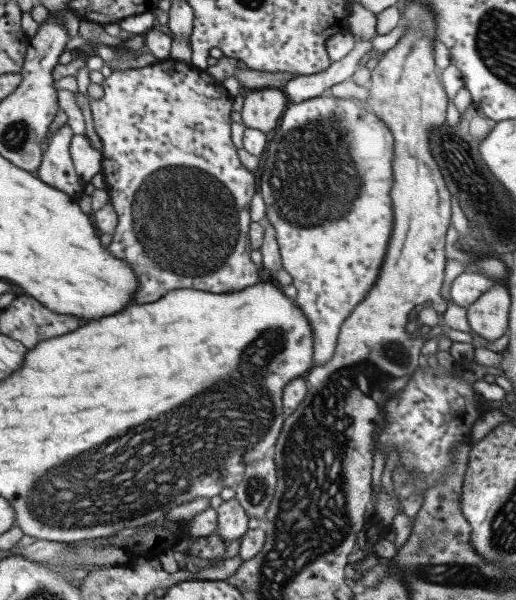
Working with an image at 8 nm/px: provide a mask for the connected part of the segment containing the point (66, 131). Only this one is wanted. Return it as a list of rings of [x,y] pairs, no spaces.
[[[66,124],[53,135],[48,135],[48,146],[42,152],[35,171],[36,178],[44,185],[63,191],[68,197],[77,198],[83,193],[86,182],[75,173],[69,155],[69,142],[73,135],[70,126]]]

